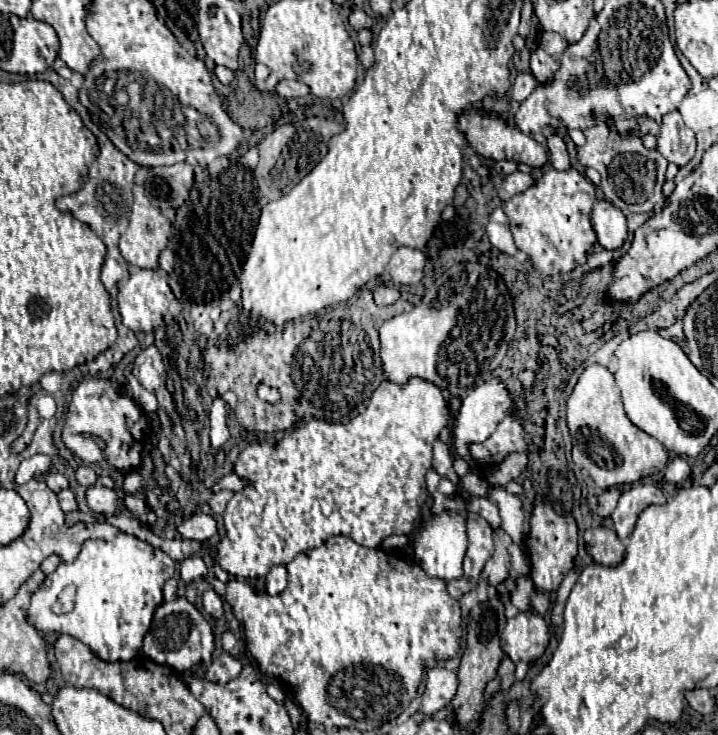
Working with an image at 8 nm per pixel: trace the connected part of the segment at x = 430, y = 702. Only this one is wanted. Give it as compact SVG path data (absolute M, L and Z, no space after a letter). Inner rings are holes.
M431 668L427 672L425 692L423 692L423 714L435 714L445 708L457 692L457 674L447 668Z

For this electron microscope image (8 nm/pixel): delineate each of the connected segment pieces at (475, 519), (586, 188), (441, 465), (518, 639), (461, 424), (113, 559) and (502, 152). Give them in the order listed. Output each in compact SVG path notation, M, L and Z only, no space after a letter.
M467 514L467 534L469 548L463 560L463 578L447 582L447 590L453 598L461 598L465 592L473 590L485 562L493 554L493 528L479 514Z
M575 168L549 170L535 186L503 202L503 210L511 220L515 246L525 252L533 268L543 276L571 272L587 262L587 254L597 242L589 214L595 204L595 186Z
M437 438L435 444L433 444L433 468L441 476L449 478L453 484L459 482L459 478L457 478L457 474L453 470L453 462L451 462L451 450L449 450L449 446L441 438Z
M519 612L515 618L507 620L500 634L500 644L515 664L519 660L535 660L549 644L549 626L543 616L535 612Z
M493 378L493 380L487 380L483 386L475 388L465 400L463 400L463 406L459 410L459 414L455 416L455 430L453 430L453 446L455 446L455 456L459 458L465 458L467 464L473 464L473 456L469 454L471 450L471 444L477 444L477 442L485 442L497 428L497 424L507 416L507 410L511 406L511 400L509 400L509 392L505 390L503 382Z
M117 532L117 536L109 542L87 540L83 542L75 562L61 562L57 570L49 574L35 590L35 594L31 596L31 606L27 610L27 622L43 634L57 632L81 640L85 646L89 646L89 650L93 650L93 654L97 654L105 662L133 660L141 654L143 636L149 630L153 612L159 604L163 604L163 584L173 574L175 562L163 550L153 548L147 542L125 532Z
M471 110L469 114L459 116L459 130L467 136L469 144L475 148L475 152L479 152L485 158L491 160L513 160L517 164L527 164L533 168L541 168L547 162L547 150L535 142L531 136L525 136L523 132L519 132L513 126L507 126L503 120L487 116L485 112L477 112Z

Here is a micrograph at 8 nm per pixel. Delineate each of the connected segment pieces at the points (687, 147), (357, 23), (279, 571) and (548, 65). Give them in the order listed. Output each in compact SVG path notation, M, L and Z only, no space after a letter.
M677 110L665 114L661 120L657 150L665 160L675 162L677 166L685 166L695 156L695 134L685 126Z
M354 9L349 16L349 23L355 30L361 30L363 28L370 29L373 22L374 19L360 9Z
M284 565L273 566L265 576L265 589L268 594L275 596L283 592L287 586L287 568Z
M537 48L531 54L531 74L539 84L553 82L553 76L557 70L559 70L559 62L553 56L549 56L543 48Z

